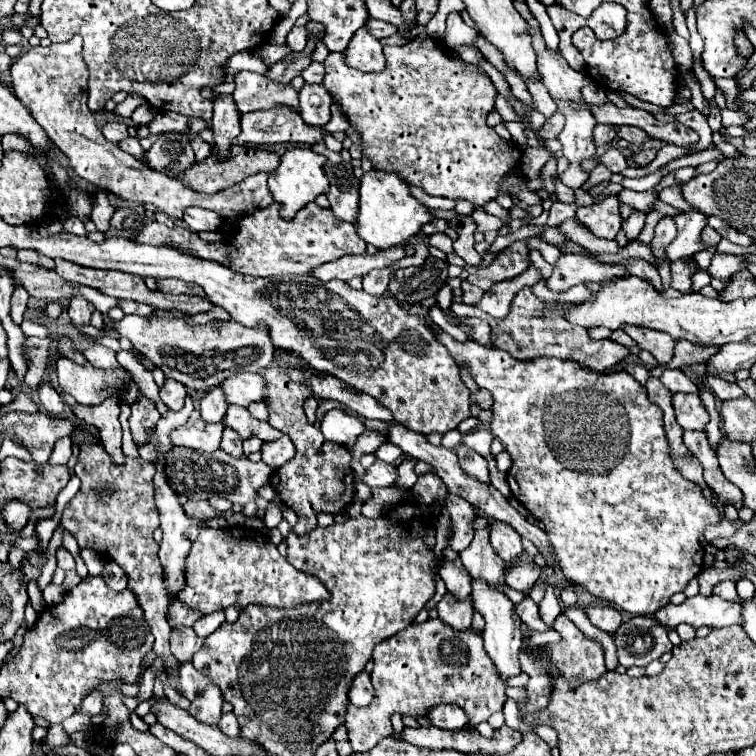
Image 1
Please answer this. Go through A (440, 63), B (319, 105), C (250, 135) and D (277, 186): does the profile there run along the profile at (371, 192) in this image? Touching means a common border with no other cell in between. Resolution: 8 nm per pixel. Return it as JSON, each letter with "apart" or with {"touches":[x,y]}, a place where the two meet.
{"A":{"touches":[392,170]},"B":"apart","C":"apart","D":"apart"}

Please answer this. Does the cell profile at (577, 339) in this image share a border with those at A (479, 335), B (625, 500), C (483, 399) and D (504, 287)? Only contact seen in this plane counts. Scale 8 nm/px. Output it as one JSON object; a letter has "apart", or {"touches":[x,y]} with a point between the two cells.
{"A":{"touches":[487,324]},"B":{"touches":[548,357]},"C":"apart","D":{"touches":[509,307]}}

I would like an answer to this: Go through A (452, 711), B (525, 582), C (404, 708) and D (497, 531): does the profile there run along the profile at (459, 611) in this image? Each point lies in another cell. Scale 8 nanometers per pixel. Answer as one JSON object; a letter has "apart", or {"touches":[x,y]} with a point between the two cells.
{"A":"apart","B":"apart","C":{"touches":[452,626]},"D":"apart"}

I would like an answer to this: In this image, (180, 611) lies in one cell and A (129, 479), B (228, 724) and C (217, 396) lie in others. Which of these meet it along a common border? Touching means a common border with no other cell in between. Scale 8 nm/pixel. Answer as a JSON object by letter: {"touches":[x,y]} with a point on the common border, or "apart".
{"A":{"touches":[165,615]},"B":"apart","C":"apart"}

